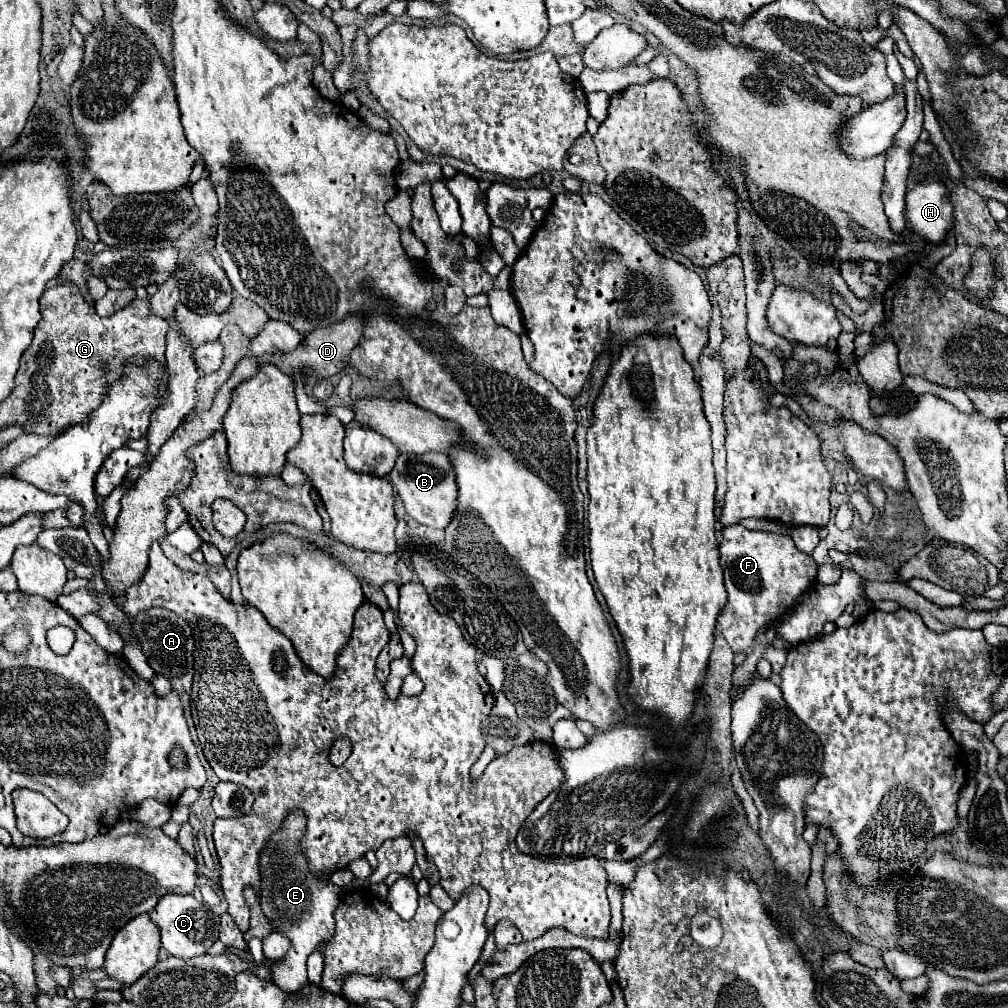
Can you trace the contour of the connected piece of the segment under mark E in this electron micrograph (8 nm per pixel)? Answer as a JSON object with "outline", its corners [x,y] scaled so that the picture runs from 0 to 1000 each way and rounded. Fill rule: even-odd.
{"outline":[[[288,807],[278,820],[276,826],[270,828],[266,842],[262,842],[258,850],[258,862],[260,862],[260,876],[262,884],[258,890],[258,900],[264,906],[264,910],[270,914],[272,922],[280,928],[284,928],[290,934],[290,941],[278,951],[278,957],[270,963],[272,975],[282,985],[296,985],[300,979],[304,979],[304,951],[306,947],[321,934],[329,932],[331,928],[331,904],[333,898],[337,898],[339,882],[325,876],[319,876],[312,872],[312,868],[306,862],[304,850],[296,844],[296,834],[302,826],[304,811],[302,807]]]}

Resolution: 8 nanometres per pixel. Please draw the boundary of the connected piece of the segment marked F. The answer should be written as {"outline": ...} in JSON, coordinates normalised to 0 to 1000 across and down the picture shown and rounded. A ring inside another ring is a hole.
{"outline":[[[724,521],[716,525],[716,539],[714,539],[714,559],[718,563],[718,580],[722,586],[722,598],[712,612],[712,622],[722,636],[728,650],[738,648],[740,652],[748,646],[750,630],[754,622],[770,620],[776,610],[786,604],[786,600],[804,584],[810,576],[810,559],[804,551],[794,549],[788,537],[780,531],[760,529],[760,527],[742,527],[736,521]]]}

